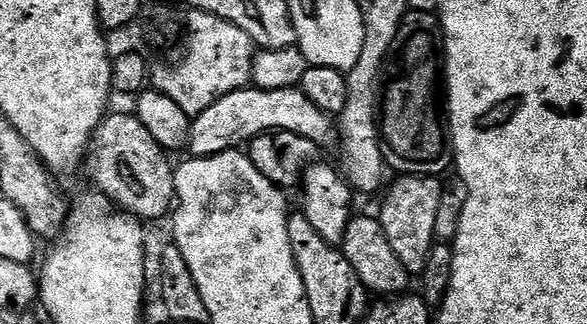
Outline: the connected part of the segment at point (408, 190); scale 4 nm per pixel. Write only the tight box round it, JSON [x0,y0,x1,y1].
[379,175,443,275]

